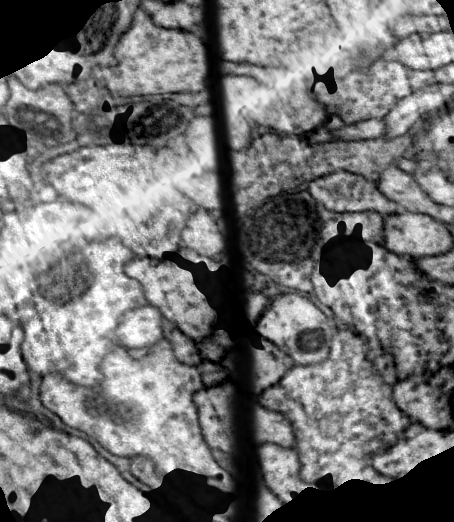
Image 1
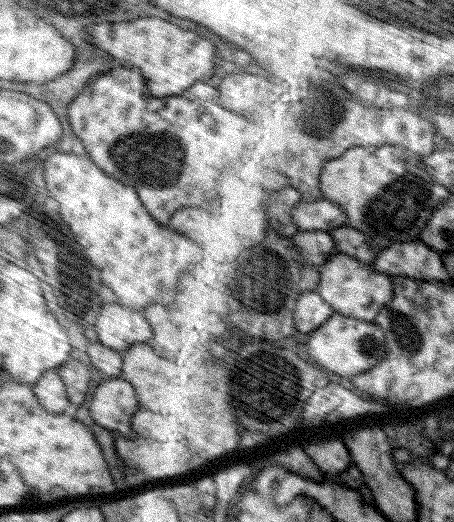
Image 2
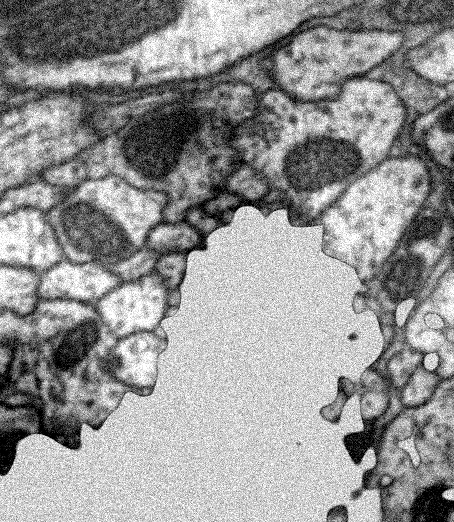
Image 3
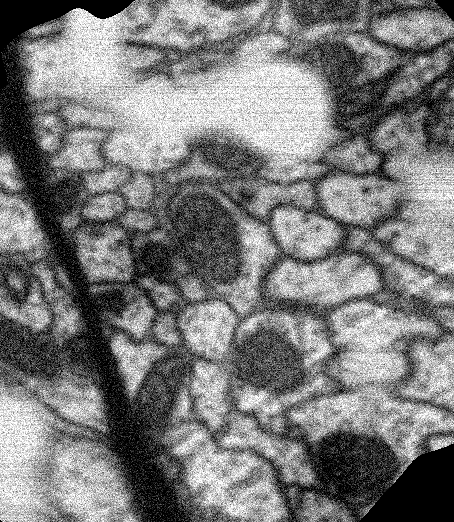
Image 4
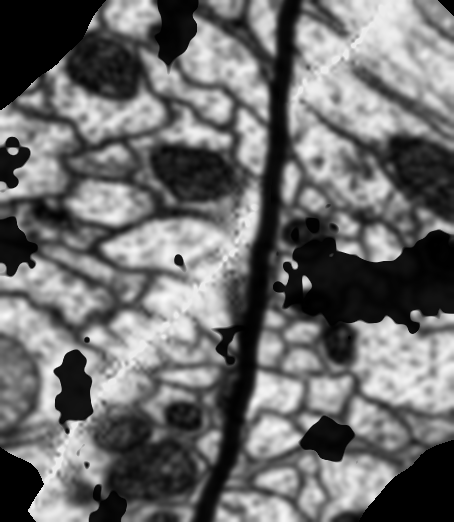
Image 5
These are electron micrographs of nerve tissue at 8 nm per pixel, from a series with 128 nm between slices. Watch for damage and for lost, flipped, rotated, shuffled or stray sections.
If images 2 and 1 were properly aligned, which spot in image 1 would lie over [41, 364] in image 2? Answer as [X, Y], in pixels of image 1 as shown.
[186, 52]

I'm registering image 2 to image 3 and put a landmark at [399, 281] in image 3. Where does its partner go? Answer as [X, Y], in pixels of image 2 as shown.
[67, 279]

